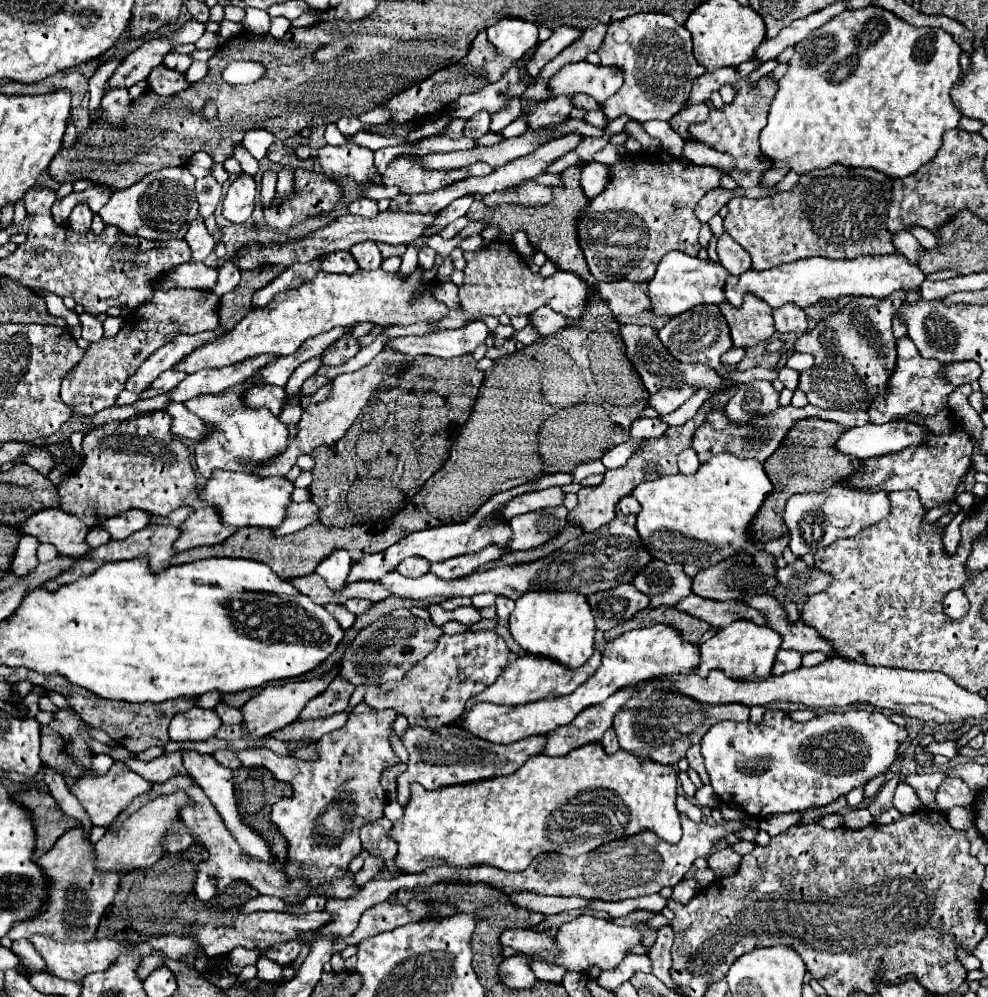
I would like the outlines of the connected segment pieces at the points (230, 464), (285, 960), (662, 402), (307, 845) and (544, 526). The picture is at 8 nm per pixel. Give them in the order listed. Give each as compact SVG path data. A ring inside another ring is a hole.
M234 386L224 390L222 394L214 396L196 396L184 402L184 406L204 418L204 422L210 422L214 432L206 440L202 440L194 454L196 454L196 466L200 474L205 478L210 478L216 468L226 468L229 471L251 472L255 467L264 466L266 462L274 460L276 456L284 454L288 446L288 430L286 424L274 416L268 408L246 408L242 404L244 392L250 388L248 386Z
M288 940L288 942L282 942L282 944L270 946L270 948L264 952L264 956L270 958L270 960L274 960L274 962L278 962L280 966L292 964L292 962L298 958L298 954L300 954L300 946L302 946L302 944L296 942L296 940Z
M682 386L682 388L664 388L658 390L654 396L650 396L650 406L658 410L658 414L670 414L678 406L682 406L696 390L692 386Z
M360 702L352 708L346 726L340 730L334 730L326 736L322 736L316 744L318 758L316 760L300 760L292 754L278 756L268 748L248 748L234 752L242 766L264 766L272 770L272 774L278 780L286 780L292 784L294 794L290 798L282 798L272 806L272 822L282 830L284 838L288 838L288 862L286 862L286 874L288 878L308 878L312 884L328 882L332 876L342 876L342 872L348 870L348 862L352 856L360 852L360 828L366 822L374 822L384 816L384 804L386 794L380 786L380 774L386 766L392 766L396 762L396 754L390 748L388 732L396 718L394 710L372 710L366 702ZM294 864L304 870L304 874L294 874Z
M564 506L514 516L510 520L510 526L514 530L512 550L530 550L546 544L566 528L566 516L568 510Z

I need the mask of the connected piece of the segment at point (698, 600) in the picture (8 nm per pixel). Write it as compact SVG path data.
M690 594L688 598L680 600L676 604L676 608L684 610L688 614L698 614L698 618L704 618L706 622L712 622L712 626L716 626L716 628L728 626L736 618L748 618L752 622L766 624L764 616L758 610L754 610L750 606L744 606L742 602L730 602L730 600L720 602L720 600L710 600L710 598Z

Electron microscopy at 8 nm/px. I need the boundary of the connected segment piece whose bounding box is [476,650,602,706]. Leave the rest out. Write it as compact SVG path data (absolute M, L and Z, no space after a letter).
M596 650L594 656L586 664L582 664L580 668L566 668L560 662L554 662L550 658L526 654L526 656L520 656L520 658L512 660L504 668L504 674L500 674L500 678L492 686L488 686L484 692L480 692L476 696L476 700L478 702L492 702L492 704L510 704L510 706L516 706L516 704L536 702L536 700L542 700L542 698L566 696L566 694L572 694L580 684L584 684L596 672L596 668L600 664L602 664L602 652L600 650Z

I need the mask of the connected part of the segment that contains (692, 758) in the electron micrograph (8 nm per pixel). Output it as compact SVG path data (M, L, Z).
M700 744L692 746L692 748L688 750L686 758L688 758L690 768L694 768L694 770L700 774L702 782L708 782L708 772L706 772L706 766L704 766L704 756L702 756L702 752L700 752Z

